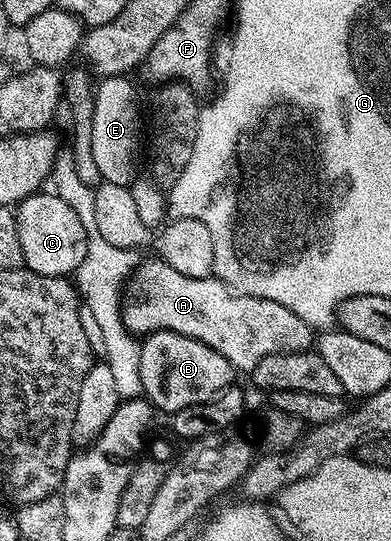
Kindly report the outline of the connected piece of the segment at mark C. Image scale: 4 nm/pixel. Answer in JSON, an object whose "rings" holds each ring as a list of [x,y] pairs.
{"rings":[[[38,190],[16,205],[19,244],[23,246],[24,267],[44,276],[64,276],[76,273],[87,254],[87,230],[79,222],[79,214],[67,206],[56,191]]]}

